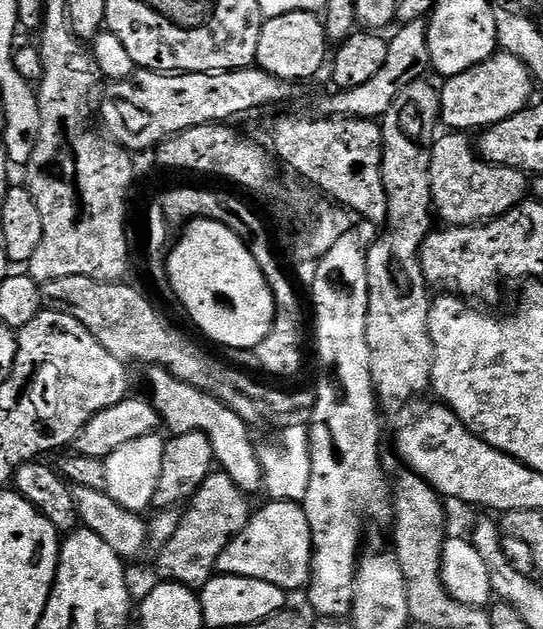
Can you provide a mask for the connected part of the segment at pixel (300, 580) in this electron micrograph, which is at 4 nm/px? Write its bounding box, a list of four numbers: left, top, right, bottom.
[217,500,314,594]

